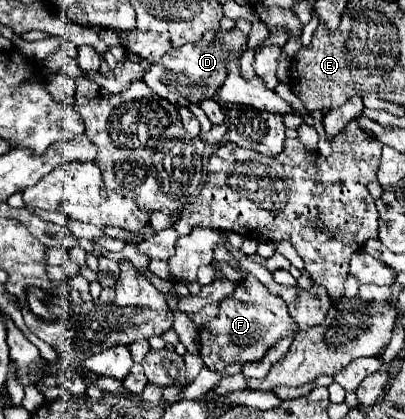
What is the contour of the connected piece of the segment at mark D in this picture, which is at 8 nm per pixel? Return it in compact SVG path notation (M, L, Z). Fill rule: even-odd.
M240 29L206 31L200 41L188 43L184 47L178 47L178 49L172 49L170 53L166 53L162 57L162 61L152 65L152 69L144 75L144 81L148 87L152 87L152 91L156 91L156 95L166 97L176 107L186 107L190 103L198 105L204 99L214 99L228 75L228 63L232 59L238 61L242 57L244 43L246 43L246 35ZM168 61L172 61L172 65ZM182 63L184 63L184 67L182 67Z

